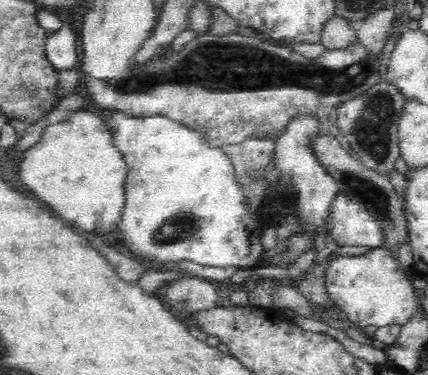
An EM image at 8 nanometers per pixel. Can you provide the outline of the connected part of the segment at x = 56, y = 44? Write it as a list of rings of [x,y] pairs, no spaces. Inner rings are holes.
[[[60,28],[50,33],[45,40],[45,57],[57,71],[70,70],[77,58],[77,36],[71,28]]]

